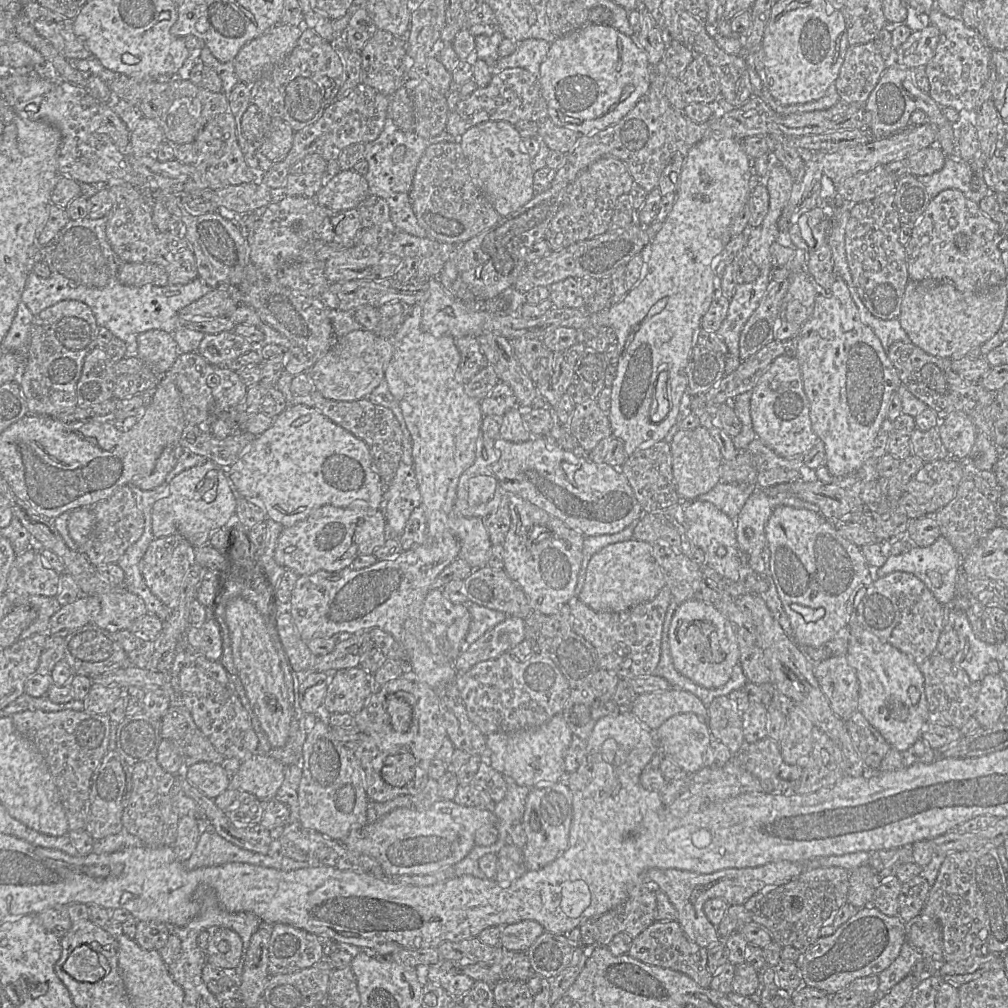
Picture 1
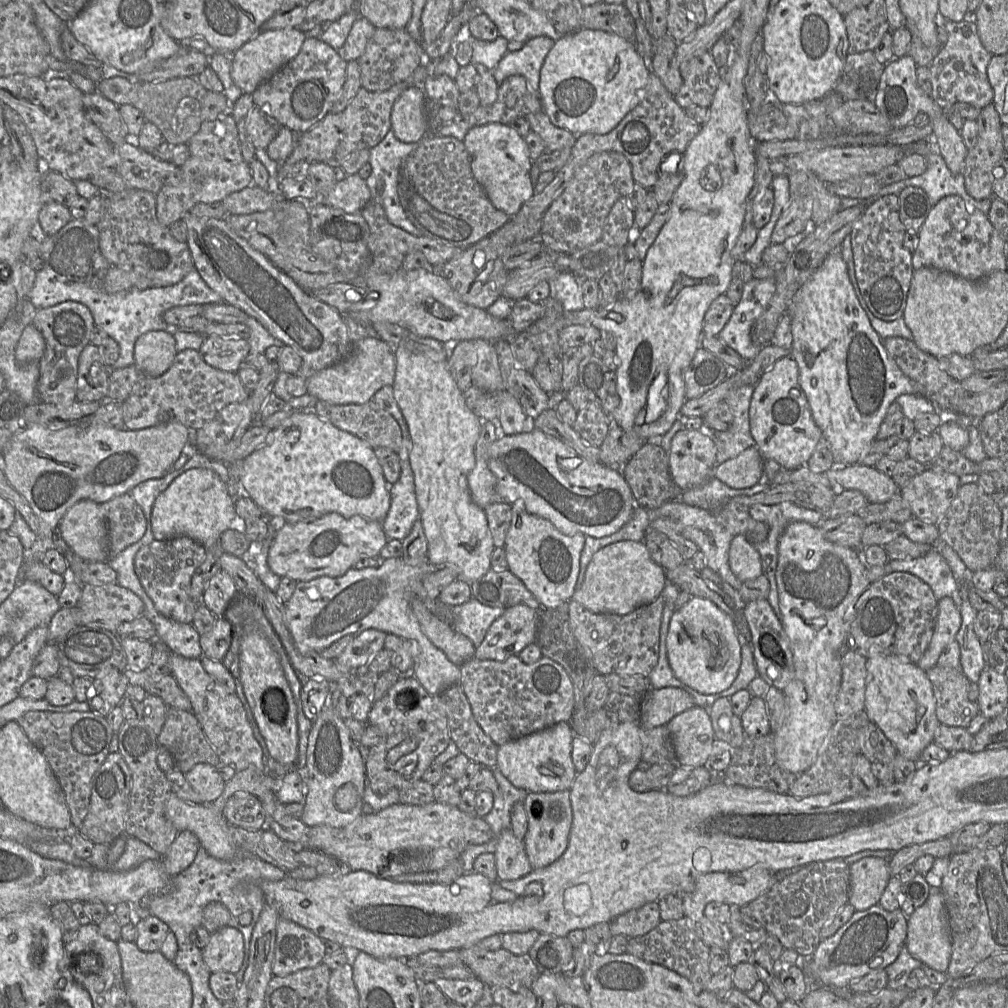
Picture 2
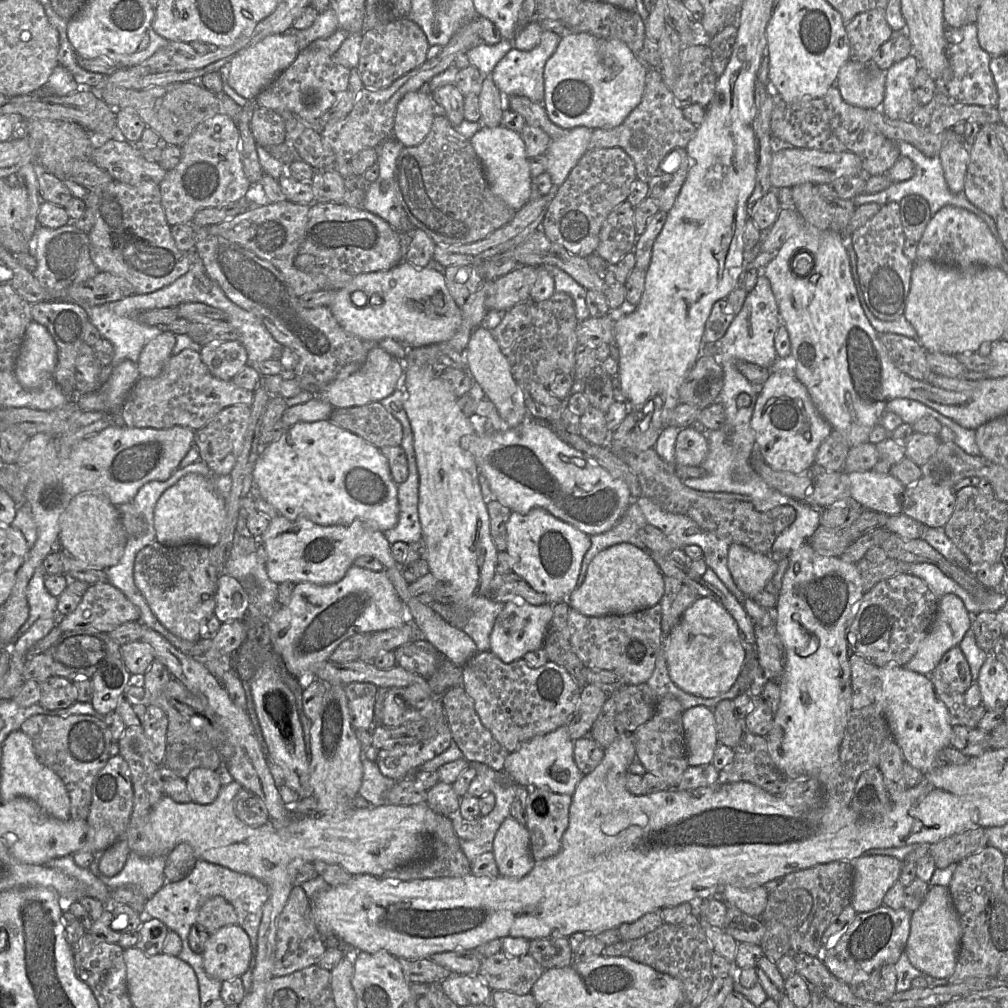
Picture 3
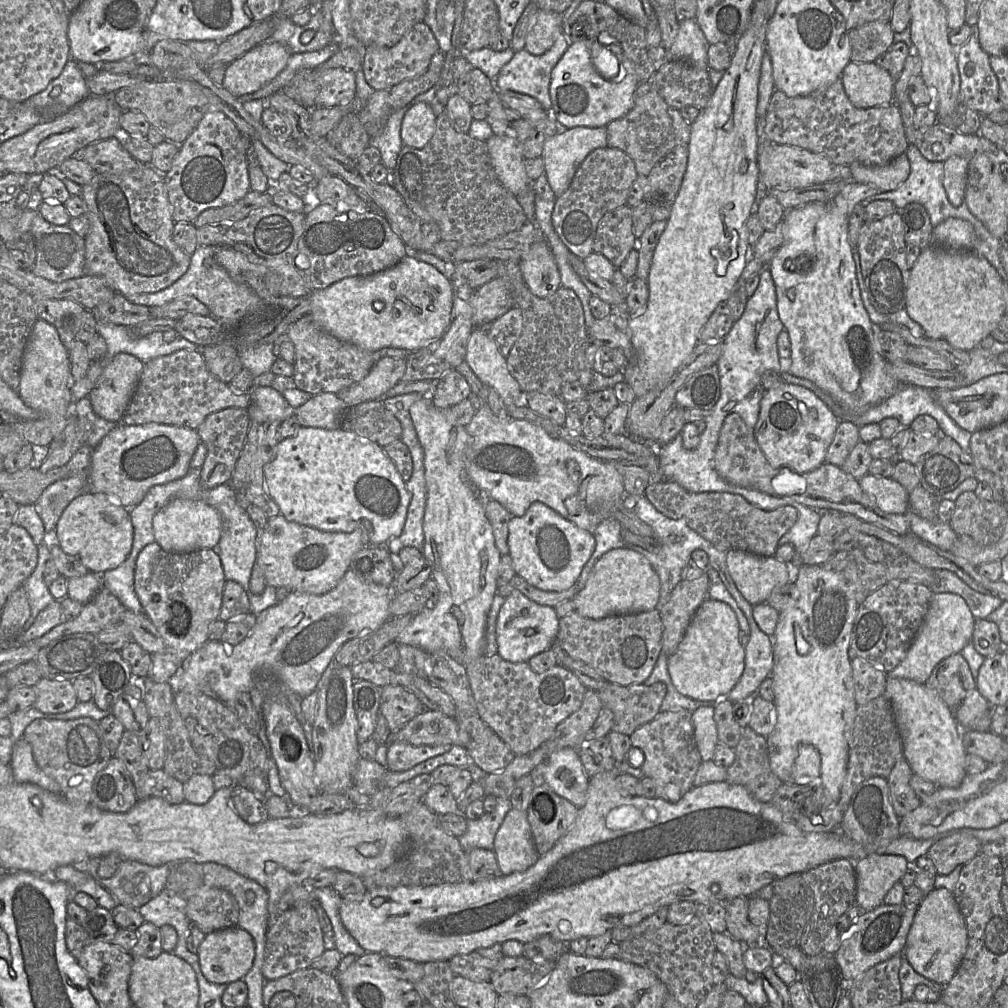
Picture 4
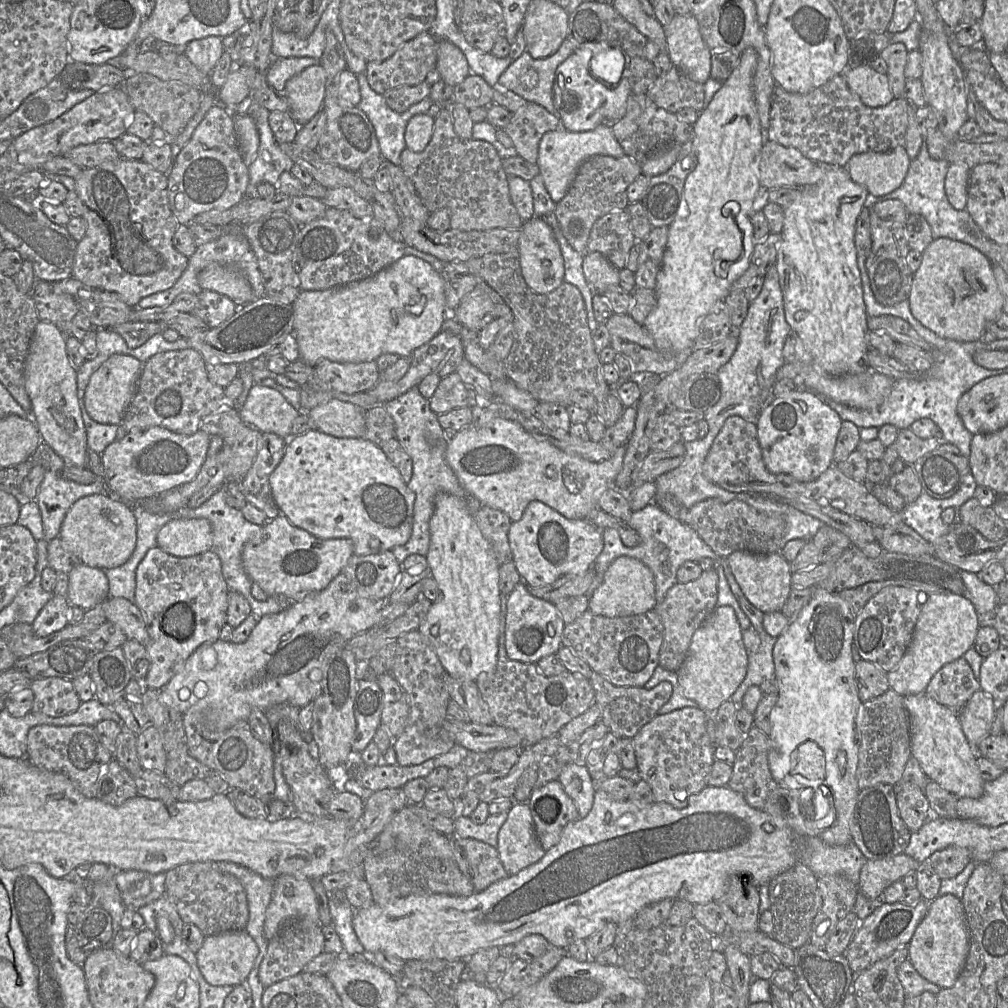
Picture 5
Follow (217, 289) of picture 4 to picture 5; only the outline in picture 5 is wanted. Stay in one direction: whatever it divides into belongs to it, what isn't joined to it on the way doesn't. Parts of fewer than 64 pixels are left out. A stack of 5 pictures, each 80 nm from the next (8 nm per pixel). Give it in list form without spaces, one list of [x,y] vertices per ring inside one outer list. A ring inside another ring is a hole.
[[[229,232],[221,237],[200,245],[196,248],[195,253],[189,257],[188,266],[182,273],[176,283],[169,289],[154,293],[142,298],[138,303],[138,308],[146,309],[153,307],[166,307],[170,305],[174,299],[181,293],[193,293],[198,295],[202,288],[198,282],[199,273],[211,263],[218,263],[223,266],[229,266],[240,272],[250,283],[255,299],[259,299],[265,294],[264,280],[259,270],[257,258],[253,252],[247,238],[240,232]]]

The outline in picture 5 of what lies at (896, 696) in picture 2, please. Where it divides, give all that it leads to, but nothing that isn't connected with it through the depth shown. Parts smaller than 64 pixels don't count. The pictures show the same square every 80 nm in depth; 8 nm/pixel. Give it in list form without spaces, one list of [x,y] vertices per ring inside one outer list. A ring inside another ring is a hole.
[[[925,693],[904,696],[904,704],[909,714],[911,756],[914,757],[929,778],[958,798],[979,798],[984,791],[985,780],[977,765],[978,753],[965,737],[958,720],[958,713],[928,697]]]

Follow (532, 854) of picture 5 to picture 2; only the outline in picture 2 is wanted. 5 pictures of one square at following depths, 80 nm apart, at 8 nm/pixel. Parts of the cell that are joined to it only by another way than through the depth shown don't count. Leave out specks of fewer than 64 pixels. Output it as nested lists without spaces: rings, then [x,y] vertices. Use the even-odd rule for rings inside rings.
[[[511,828],[504,830],[498,837],[494,855],[497,878],[500,880],[513,881],[533,870],[525,851],[524,841],[516,838]]]

